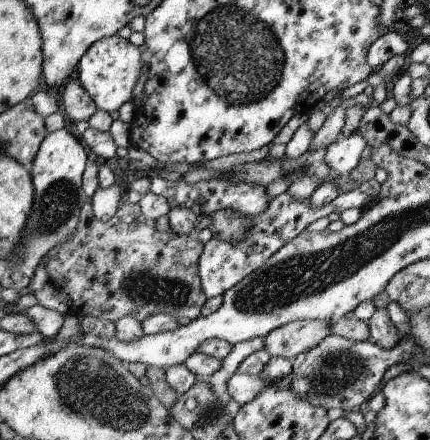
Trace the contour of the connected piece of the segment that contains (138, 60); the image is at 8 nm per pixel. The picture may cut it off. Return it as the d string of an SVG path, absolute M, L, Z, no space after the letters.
M114 34L95 41L80 56L76 64L76 81L95 103L98 110L112 113L122 103L130 101L130 93L136 85L136 77L144 69L144 54L127 39Z

